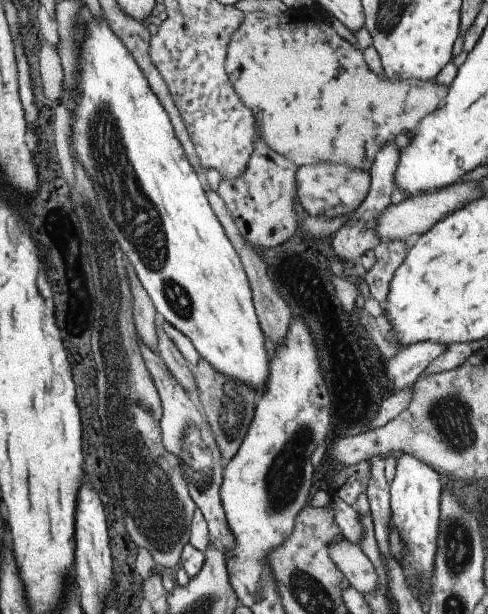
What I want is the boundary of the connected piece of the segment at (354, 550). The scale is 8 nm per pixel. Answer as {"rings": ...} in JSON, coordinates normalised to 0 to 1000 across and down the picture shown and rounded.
{"rings":[[[701,876],[693,886],[676,886],[672,899],[697,933],[734,964],[746,969],[779,958],[770,925],[734,888]]]}

